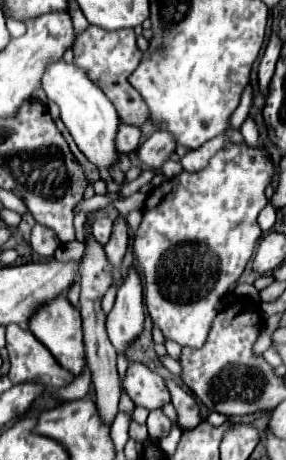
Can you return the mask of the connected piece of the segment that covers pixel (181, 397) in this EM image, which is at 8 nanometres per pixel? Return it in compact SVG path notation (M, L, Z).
M165 380L171 392L171 402L177 410L177 426L179 430L185 434L193 428L199 426L201 422L201 414L199 414L199 406L195 402L193 396L189 396L189 392L185 392L179 384L175 384L173 380Z

